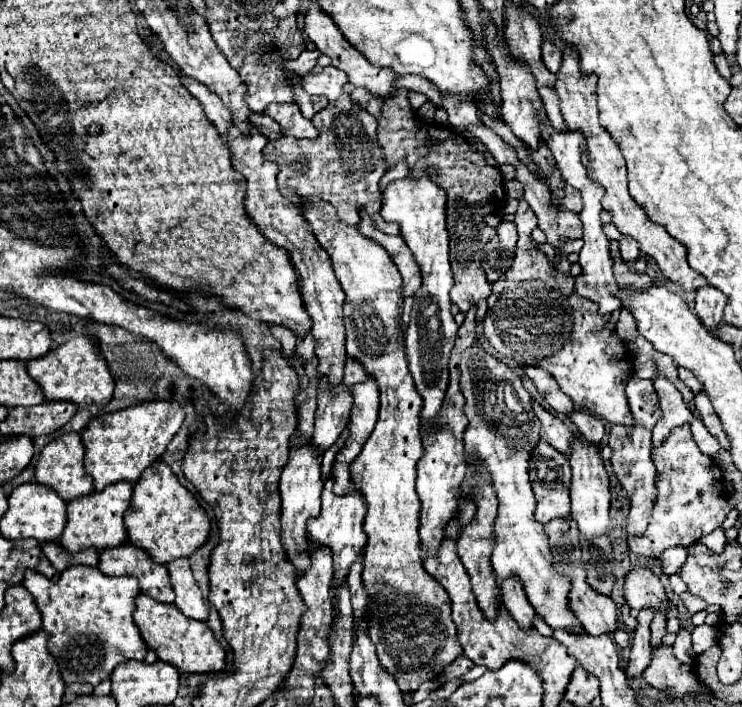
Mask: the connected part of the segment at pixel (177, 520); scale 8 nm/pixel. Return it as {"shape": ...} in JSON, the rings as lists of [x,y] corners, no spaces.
{"shape":[[[164,461],[150,465],[132,491],[130,509],[124,515],[128,539],[134,547],[144,549],[156,563],[166,565],[178,557],[190,557],[208,541],[210,519],[196,503],[194,495],[182,487]]]}

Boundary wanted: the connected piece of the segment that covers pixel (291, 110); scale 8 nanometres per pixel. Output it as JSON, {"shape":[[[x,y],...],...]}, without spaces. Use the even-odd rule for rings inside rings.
{"shape":[[[272,103],[266,109],[266,115],[270,115],[282,129],[284,135],[292,137],[306,137],[306,139],[316,139],[318,129],[312,125],[312,121],[304,119],[300,113],[300,107],[296,103]]]}

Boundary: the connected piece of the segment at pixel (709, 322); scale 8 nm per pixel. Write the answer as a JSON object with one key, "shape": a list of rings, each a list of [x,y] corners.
{"shape":[[[710,285],[696,291],[696,315],[714,337],[716,337],[718,325],[722,323],[724,305],[726,305],[726,295],[722,295],[722,291]]]}

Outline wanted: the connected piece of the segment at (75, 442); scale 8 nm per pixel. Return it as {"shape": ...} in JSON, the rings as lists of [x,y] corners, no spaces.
{"shape":[[[64,433],[44,447],[36,465],[36,483],[54,489],[66,503],[94,491],[92,479],[90,475],[86,475],[84,469],[84,445],[78,433]]]}

